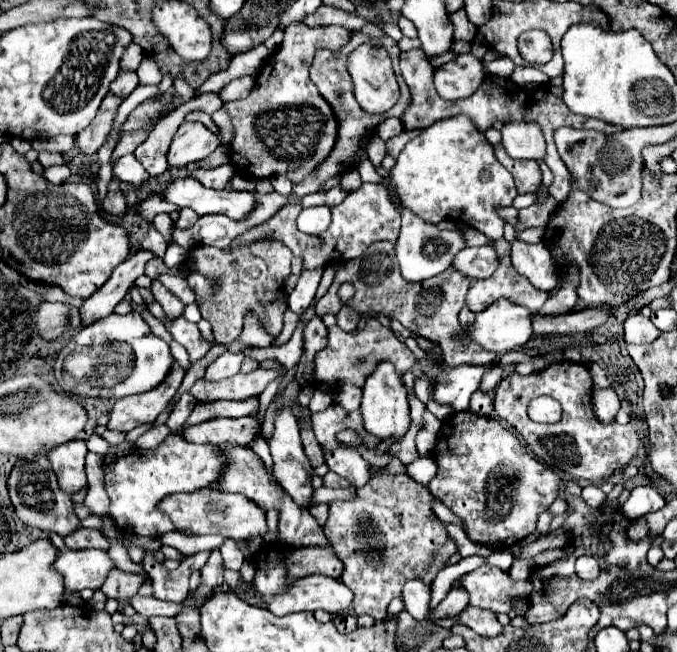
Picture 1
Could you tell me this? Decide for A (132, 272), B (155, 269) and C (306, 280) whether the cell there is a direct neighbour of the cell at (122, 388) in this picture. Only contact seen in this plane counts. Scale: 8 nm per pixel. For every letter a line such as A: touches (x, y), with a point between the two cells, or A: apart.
A: touches (97, 320)
B: apart
C: apart

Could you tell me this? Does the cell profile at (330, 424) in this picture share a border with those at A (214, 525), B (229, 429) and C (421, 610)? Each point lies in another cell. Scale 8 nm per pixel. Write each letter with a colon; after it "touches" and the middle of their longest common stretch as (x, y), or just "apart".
A: apart
B: apart
C: apart

